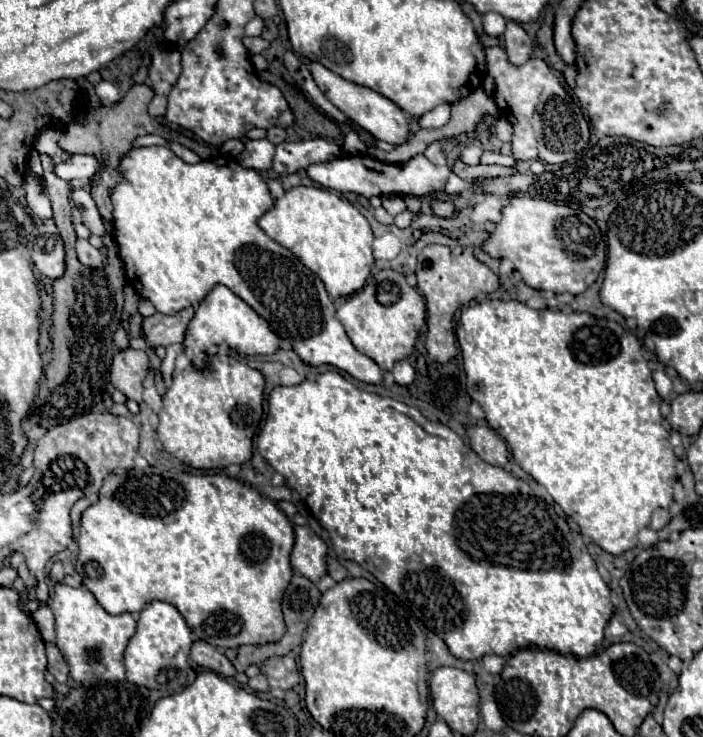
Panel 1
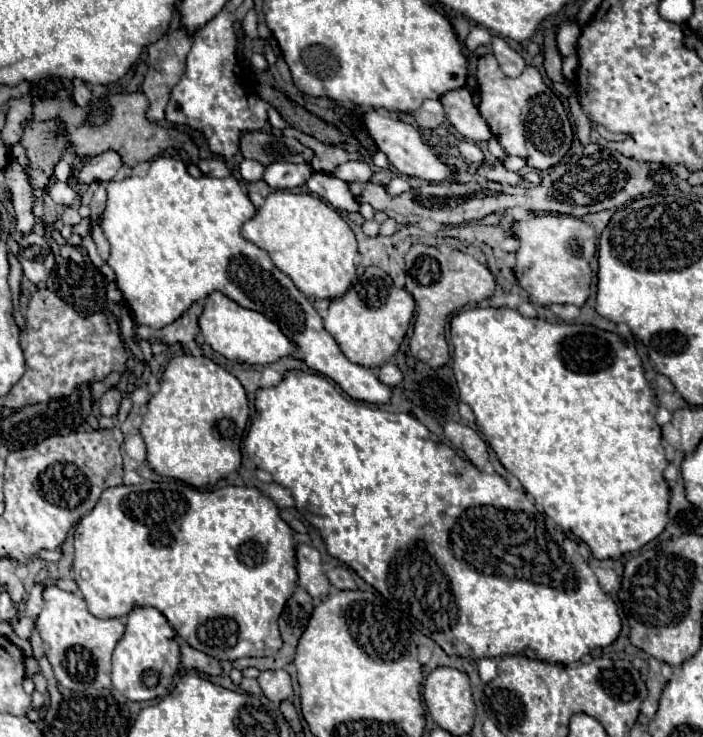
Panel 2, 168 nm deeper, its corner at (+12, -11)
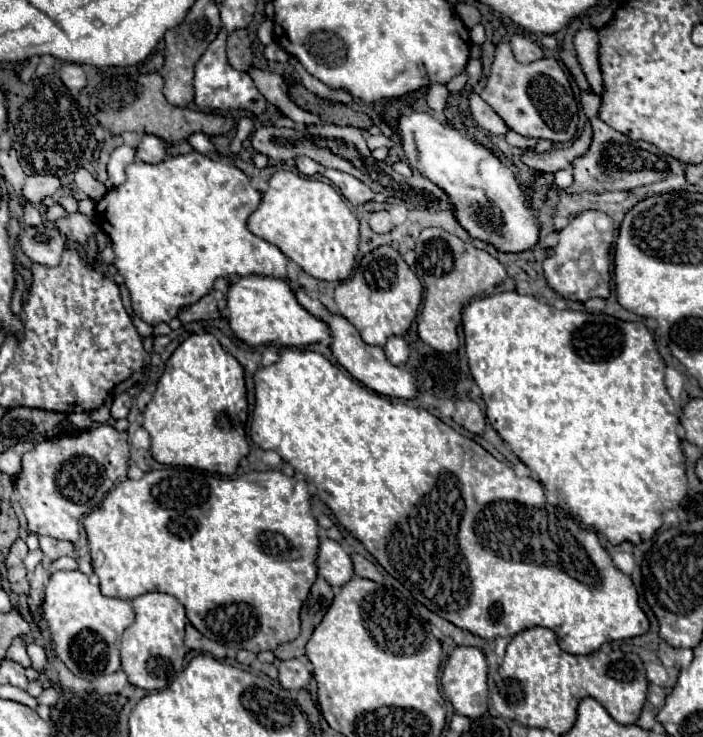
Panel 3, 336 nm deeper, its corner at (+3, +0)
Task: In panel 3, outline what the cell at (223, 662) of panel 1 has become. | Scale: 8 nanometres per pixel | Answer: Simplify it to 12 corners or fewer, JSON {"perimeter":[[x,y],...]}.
{"perimeter":[[187,624],[185,646],[225,658],[225,646],[201,636]]}

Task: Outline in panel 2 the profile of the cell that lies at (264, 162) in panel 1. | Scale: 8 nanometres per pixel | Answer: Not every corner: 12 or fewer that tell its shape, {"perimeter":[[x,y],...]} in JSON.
{"perimeter":[[244,159],[240,173],[246,181],[260,181],[264,167]]}

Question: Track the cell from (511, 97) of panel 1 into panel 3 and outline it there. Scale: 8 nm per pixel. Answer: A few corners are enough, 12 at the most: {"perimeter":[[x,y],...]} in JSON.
{"perimeter":[[499,44],[481,98],[513,132],[577,132],[555,58],[521,64]]}

